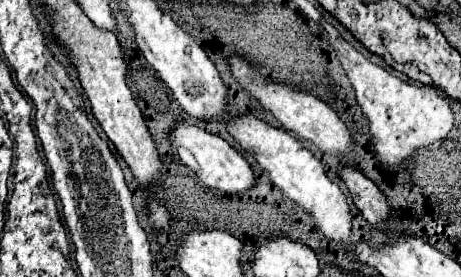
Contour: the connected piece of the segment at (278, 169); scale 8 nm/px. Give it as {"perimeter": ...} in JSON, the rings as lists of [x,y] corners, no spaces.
{"perimeter":[[[251,114],[231,118],[227,120],[227,124],[229,124],[231,136],[235,136],[235,140],[253,154],[253,158],[269,174],[271,182],[279,186],[289,200],[293,200],[313,218],[317,232],[321,232],[329,242],[335,242],[339,246],[351,244],[353,214],[347,204],[347,198],[343,190],[325,174],[325,168],[321,166],[321,162],[301,142],[297,142],[285,130],[275,128]]]}

